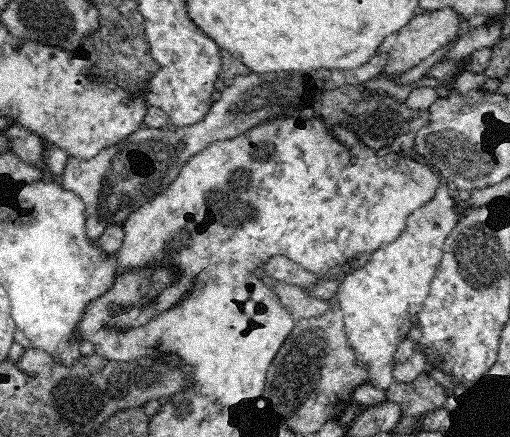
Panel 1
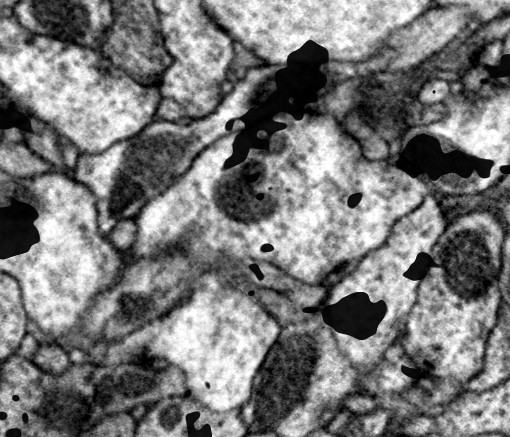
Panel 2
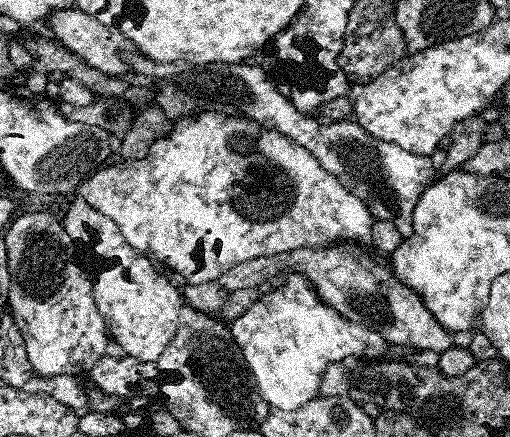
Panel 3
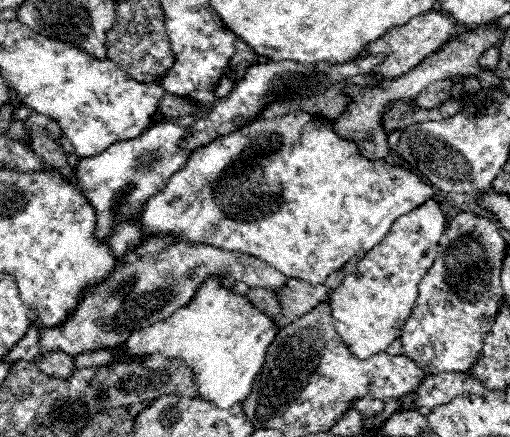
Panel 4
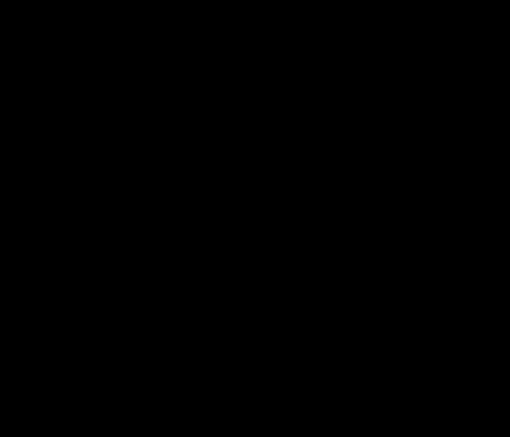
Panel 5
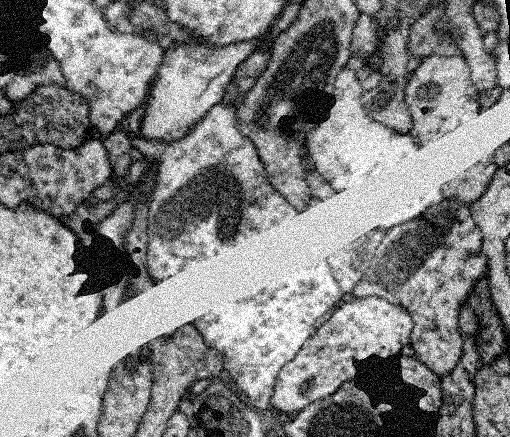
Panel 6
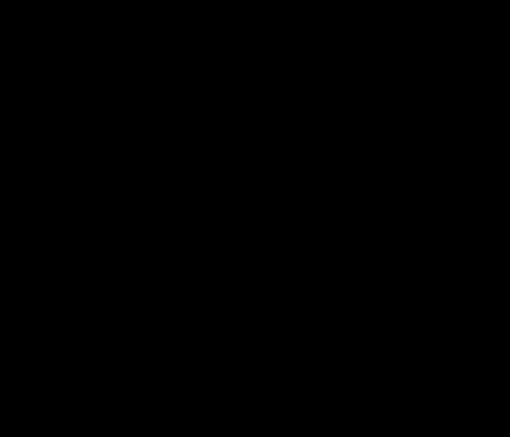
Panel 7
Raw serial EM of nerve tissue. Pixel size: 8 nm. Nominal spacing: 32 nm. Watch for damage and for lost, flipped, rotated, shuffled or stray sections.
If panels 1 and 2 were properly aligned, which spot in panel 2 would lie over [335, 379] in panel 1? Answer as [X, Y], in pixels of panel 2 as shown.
[323, 386]

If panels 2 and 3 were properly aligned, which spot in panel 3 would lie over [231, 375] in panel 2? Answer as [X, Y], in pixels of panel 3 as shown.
[278, 375]

